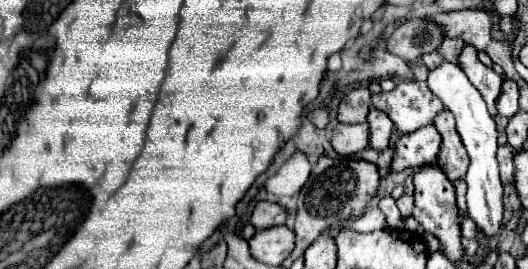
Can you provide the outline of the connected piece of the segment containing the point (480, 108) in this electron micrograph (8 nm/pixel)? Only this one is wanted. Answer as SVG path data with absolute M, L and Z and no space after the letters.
M443 62L441 66L437 66L435 70L429 72L427 84L429 84L431 92L443 102L443 106L455 114L457 132L459 132L459 136L467 148L467 154L471 158L469 170L465 174L467 210L469 210L469 216L475 220L483 240L489 242L501 230L501 220L503 220L503 210L505 210L503 208L503 184L499 180L499 168L497 168L497 158L495 158L495 152L497 152L495 120L487 112L487 104L481 98L481 94L469 82L469 78L465 76L465 72L459 66L451 64L451 62Z

